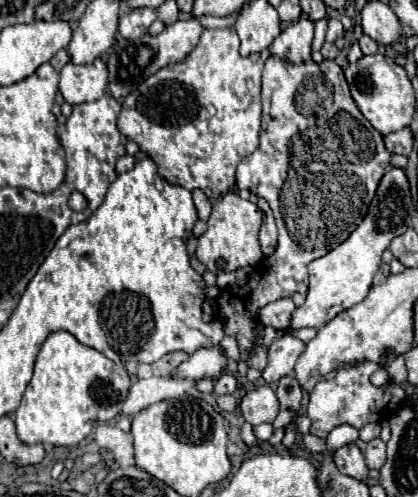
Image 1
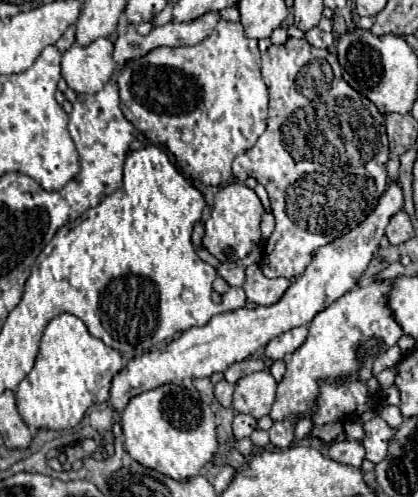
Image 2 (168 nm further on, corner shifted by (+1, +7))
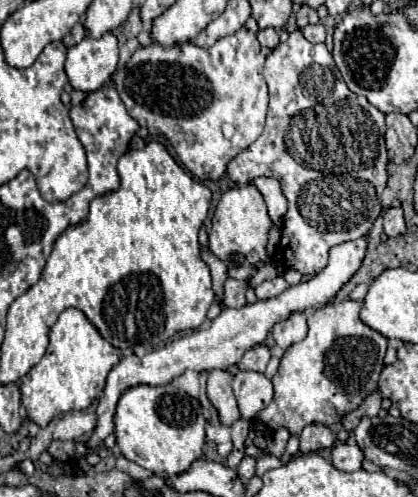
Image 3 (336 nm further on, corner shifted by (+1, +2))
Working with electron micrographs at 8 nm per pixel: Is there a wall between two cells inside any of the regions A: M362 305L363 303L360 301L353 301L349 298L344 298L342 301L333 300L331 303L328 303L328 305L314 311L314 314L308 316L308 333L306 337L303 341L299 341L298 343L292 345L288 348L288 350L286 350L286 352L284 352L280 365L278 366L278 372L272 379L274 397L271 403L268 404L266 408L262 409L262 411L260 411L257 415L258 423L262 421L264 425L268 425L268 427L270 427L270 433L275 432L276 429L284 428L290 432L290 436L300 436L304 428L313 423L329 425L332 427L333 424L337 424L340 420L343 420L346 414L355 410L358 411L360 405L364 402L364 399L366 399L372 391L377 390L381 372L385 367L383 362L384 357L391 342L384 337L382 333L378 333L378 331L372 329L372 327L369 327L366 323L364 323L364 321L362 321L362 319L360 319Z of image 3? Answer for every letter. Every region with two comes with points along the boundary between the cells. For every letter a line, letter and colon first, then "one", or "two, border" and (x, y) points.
A: one

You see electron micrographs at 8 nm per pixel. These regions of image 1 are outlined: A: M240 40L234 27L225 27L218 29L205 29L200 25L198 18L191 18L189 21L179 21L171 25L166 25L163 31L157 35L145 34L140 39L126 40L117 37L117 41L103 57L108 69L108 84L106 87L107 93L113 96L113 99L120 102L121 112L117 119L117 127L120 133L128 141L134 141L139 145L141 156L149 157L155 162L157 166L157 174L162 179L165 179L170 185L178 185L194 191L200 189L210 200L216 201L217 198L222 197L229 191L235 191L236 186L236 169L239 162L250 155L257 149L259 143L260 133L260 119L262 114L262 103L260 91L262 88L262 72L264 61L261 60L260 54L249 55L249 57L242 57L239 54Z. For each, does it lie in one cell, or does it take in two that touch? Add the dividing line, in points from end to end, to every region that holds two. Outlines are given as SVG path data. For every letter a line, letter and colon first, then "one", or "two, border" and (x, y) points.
A: two, border (204, 30), (197, 44), (183, 58), (163, 66), (145, 78), (119, 101)

